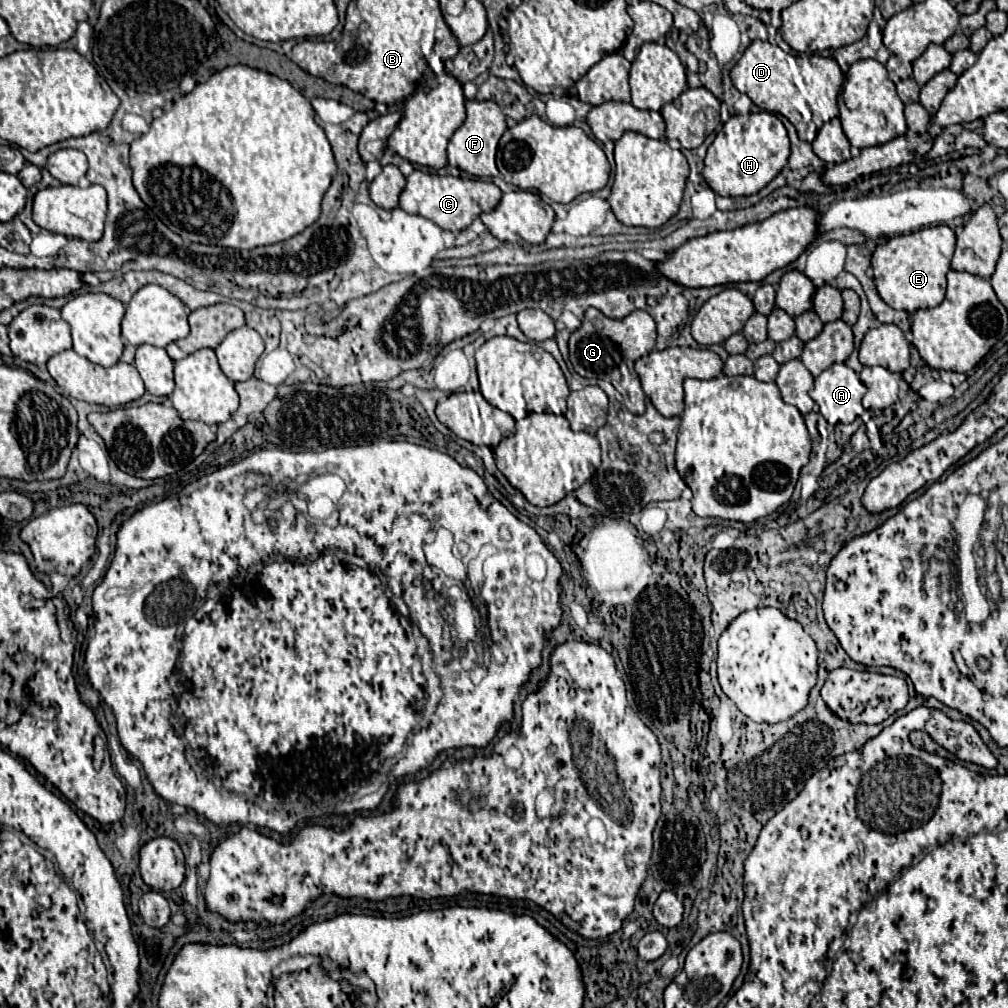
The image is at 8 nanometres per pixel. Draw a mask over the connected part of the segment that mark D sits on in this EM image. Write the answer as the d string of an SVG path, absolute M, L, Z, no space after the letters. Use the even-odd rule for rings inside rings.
M757 39L747 47L747 51L733 65L729 75L731 75L733 85L741 93L749 95L749 99L757 107L771 111L771 113L781 113L783 117L787 117L795 125L799 139L803 139L803 141L811 143L817 136L819 127L839 115L837 95L843 85L843 73L835 59L819 57L819 55L797 55L796 57L779 49L777 45L771 45L769 41ZM799 95L809 105L815 123L811 121L809 109L805 107L805 111L803 111L803 107L799 103L801 101Z

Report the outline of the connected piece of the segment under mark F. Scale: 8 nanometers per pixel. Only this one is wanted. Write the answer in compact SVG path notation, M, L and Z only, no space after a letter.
M477 99L466 100L465 107L467 119L453 133L449 147L447 147L449 165L463 169L475 177L497 177L499 175L497 165L495 165L497 143L507 129L507 119L503 115L503 109L495 101L477 101Z

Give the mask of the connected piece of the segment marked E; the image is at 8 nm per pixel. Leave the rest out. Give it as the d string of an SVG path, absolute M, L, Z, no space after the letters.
M933 225L909 235L891 237L887 243L877 245L873 251L871 267L875 271L875 285L881 299L893 307L913 315L919 309L937 307L945 299L947 271L955 251L955 233L947 225Z

